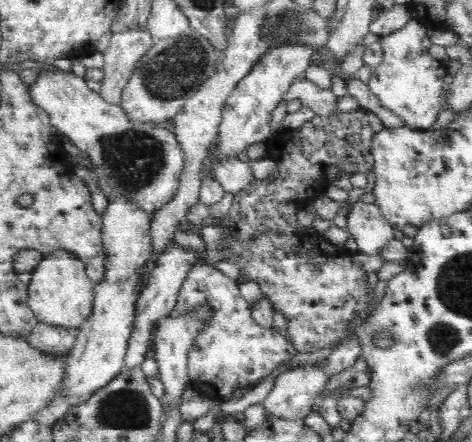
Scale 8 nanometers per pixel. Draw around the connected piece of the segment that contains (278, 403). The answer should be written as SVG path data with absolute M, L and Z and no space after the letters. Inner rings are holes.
M304 365L283 372L262 401L267 420L304 420L319 402L326 373L316 365Z

